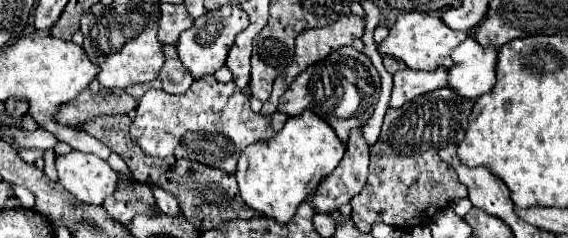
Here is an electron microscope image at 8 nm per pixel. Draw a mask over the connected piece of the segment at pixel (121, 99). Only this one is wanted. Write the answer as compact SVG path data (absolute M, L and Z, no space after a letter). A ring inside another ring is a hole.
M87 87L81 95L77 95L77 99L63 103L53 117L65 127L77 127L97 115L127 115L133 109L137 109L137 97L125 91L101 95L99 91L91 91Z

